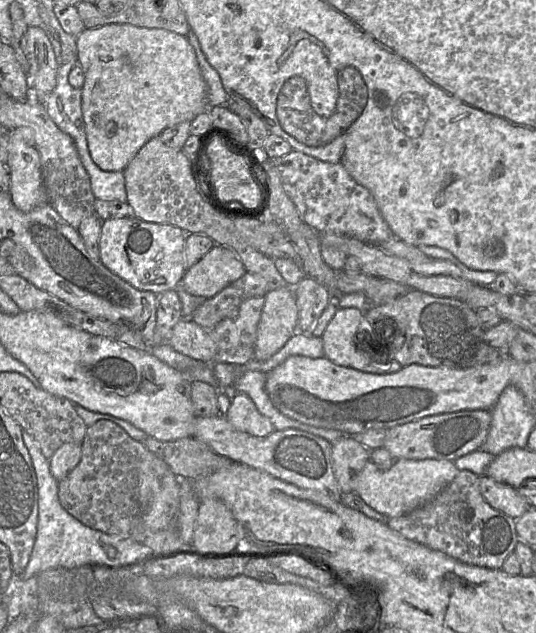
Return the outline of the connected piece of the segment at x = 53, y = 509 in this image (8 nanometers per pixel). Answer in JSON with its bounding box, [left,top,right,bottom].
[22,430,153,579]

